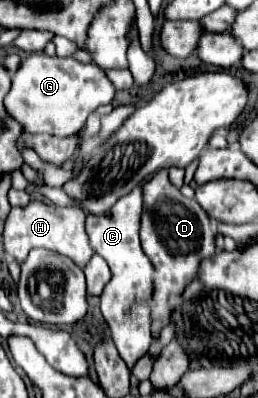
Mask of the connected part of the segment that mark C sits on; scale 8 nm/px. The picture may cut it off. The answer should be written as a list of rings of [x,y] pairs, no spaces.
[[[142,186],[134,188],[134,192],[128,192],[110,208],[110,216],[86,216],[86,234],[90,236],[90,246],[96,254],[100,254],[110,270],[112,280],[106,284],[100,304],[102,304],[102,316],[106,318],[114,346],[118,348],[122,360],[126,362],[128,370],[136,366],[136,362],[146,356],[150,348],[150,312],[148,312],[148,298],[152,294],[152,274],[154,268],[146,254],[142,252],[138,230],[140,230],[140,216],[142,216]]]

